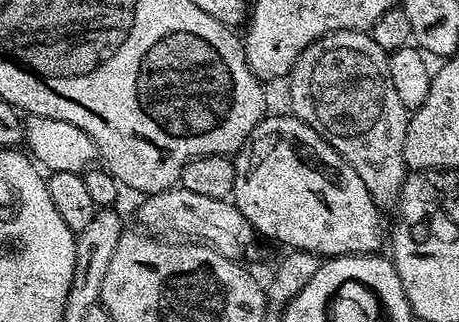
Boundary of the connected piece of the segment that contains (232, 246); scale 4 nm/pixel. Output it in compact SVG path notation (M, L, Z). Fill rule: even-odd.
M180 186L161 190L141 200L137 220L144 231L167 240L192 240L213 246L230 261L240 261L253 250L257 233L232 201L200 195Z

